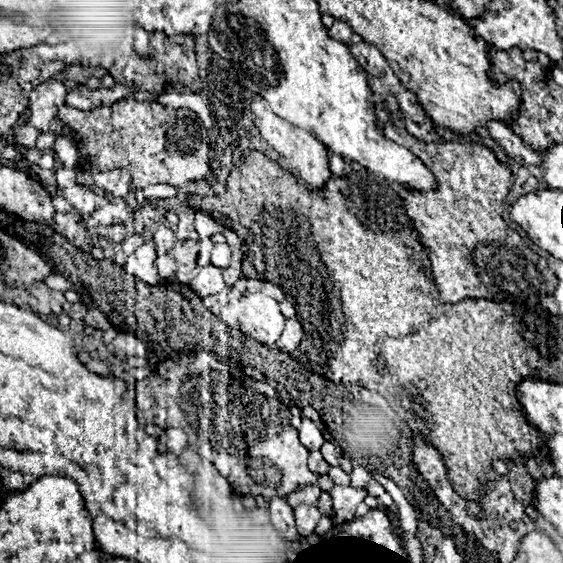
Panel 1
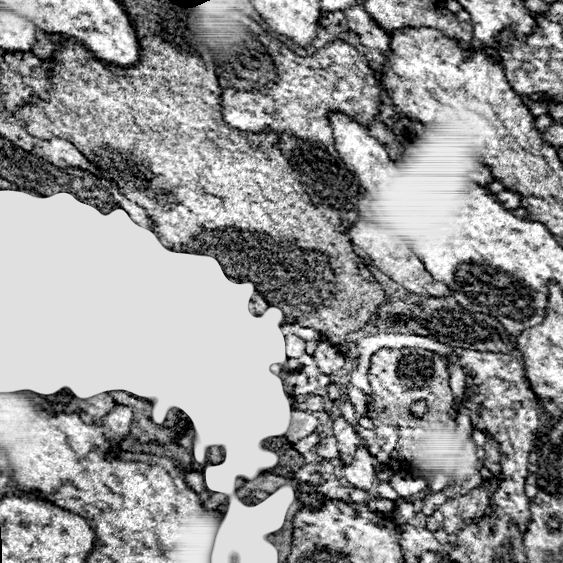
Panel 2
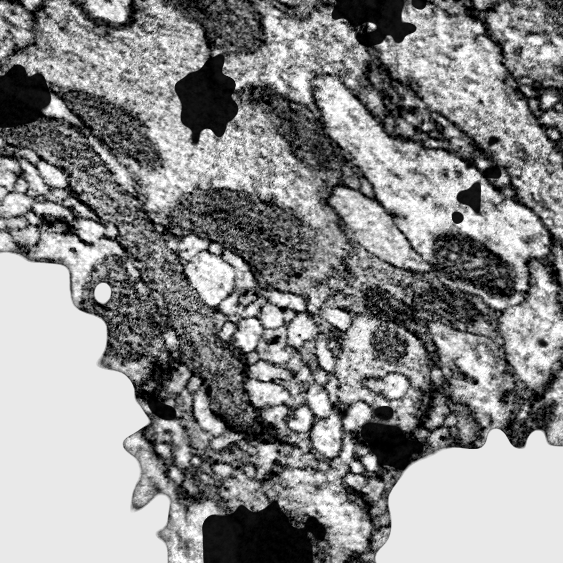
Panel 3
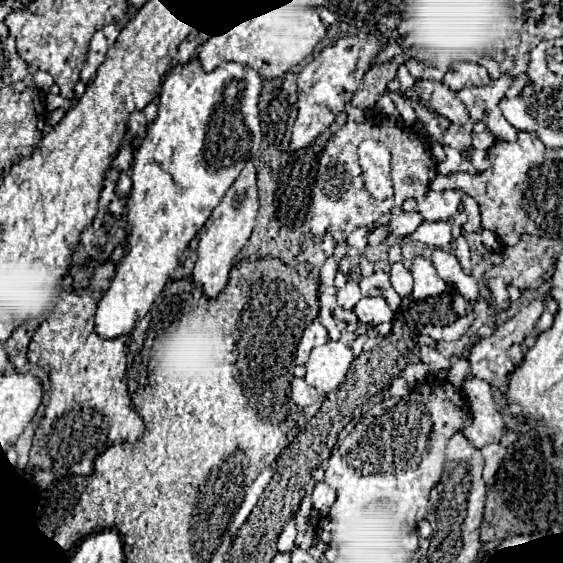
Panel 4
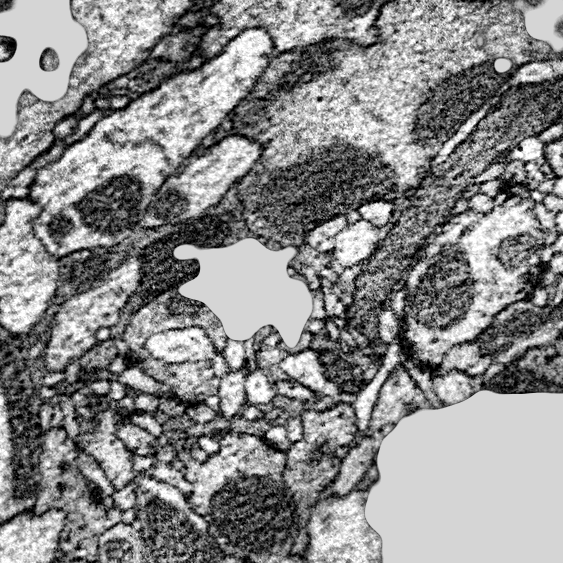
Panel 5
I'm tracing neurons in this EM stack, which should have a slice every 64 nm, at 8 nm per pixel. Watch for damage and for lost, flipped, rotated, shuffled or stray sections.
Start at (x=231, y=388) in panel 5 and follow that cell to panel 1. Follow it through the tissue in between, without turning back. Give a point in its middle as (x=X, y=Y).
(x=84, y=201)

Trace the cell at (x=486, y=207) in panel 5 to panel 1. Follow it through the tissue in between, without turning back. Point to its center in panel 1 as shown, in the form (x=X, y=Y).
(x=312, y=438)

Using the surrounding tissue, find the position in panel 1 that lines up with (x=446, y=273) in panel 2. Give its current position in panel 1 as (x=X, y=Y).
(x=278, y=99)

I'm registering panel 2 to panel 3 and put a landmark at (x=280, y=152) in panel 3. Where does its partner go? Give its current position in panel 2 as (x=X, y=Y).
(x=291, y=181)

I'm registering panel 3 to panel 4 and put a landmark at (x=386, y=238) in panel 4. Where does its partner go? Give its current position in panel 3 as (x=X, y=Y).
(x=310, y=371)

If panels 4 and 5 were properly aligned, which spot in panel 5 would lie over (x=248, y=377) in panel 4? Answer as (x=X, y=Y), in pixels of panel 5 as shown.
(x=342, y=167)

